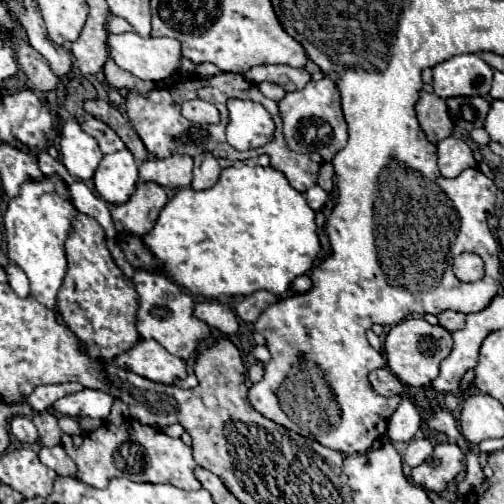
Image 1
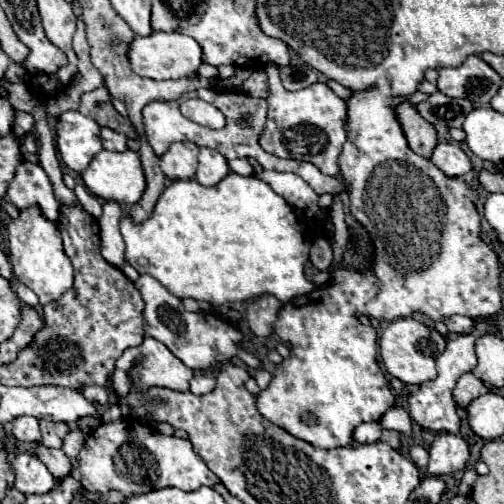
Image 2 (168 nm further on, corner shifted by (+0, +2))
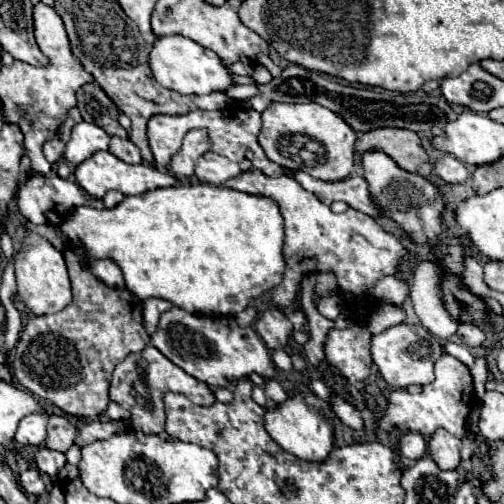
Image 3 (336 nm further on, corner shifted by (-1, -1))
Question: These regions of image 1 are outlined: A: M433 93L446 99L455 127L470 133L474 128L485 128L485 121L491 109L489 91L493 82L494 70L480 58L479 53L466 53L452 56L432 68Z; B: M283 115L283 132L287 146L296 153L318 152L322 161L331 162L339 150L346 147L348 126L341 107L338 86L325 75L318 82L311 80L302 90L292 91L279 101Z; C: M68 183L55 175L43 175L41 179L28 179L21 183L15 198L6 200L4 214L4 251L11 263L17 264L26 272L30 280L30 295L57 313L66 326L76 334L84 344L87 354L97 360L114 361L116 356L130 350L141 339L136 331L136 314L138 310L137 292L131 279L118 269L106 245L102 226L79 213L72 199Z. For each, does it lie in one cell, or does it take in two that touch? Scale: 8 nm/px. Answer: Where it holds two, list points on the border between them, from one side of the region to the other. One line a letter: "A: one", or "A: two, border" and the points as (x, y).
A: two, border (488, 98), (482, 95), (454, 95), (446, 99)
B: one
C: two, border (79, 213), (72, 221), (72, 232), (64, 242), (66, 271), (56, 299), (58, 313)

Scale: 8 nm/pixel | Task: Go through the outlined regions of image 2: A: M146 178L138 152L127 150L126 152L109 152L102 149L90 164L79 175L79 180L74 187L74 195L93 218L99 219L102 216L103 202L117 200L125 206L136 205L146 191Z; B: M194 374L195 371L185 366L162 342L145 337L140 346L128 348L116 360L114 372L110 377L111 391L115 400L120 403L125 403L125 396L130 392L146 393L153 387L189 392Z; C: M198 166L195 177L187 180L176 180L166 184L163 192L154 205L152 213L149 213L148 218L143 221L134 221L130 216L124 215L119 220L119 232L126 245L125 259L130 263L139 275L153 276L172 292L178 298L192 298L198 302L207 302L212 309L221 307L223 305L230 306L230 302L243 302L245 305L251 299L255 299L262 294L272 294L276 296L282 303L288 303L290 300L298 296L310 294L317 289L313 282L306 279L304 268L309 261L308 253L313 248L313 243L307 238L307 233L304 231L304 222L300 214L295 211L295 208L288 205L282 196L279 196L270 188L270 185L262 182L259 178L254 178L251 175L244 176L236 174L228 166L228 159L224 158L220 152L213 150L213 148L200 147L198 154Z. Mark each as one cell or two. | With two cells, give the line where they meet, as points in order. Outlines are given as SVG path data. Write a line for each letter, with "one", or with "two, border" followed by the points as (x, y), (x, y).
A: two, border (79, 180), (91, 192), (103, 201)
B: one
C: two, border (232, 172), (230, 171), (220, 181), (209, 186), (202, 185), (195, 177)

